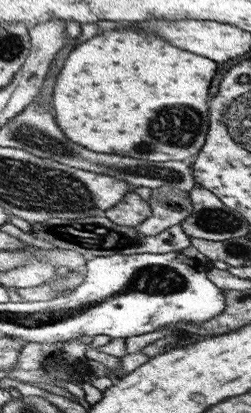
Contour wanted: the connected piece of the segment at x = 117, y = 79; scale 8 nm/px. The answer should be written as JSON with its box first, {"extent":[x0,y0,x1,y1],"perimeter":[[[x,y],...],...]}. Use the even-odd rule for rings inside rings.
{"extent":[52,30,217,162],"perimeter":[[[110,30],[76,46],[64,60],[54,86],[52,110],[62,134],[82,148],[100,154],[118,154],[150,162],[182,161],[194,156],[203,145],[208,129],[206,94],[217,63],[209,58],[178,50],[138,32]]]}

